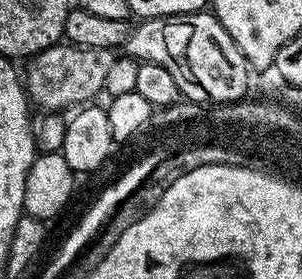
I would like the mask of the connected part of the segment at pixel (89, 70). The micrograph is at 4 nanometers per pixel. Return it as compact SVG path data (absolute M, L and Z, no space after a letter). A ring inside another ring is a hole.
M68 42L55 44L37 56L28 57L25 72L23 68L23 87L38 109L46 112L72 109L92 101L89 100L92 96L102 95L107 70L111 70L114 59L114 53L107 48L78 48Z

